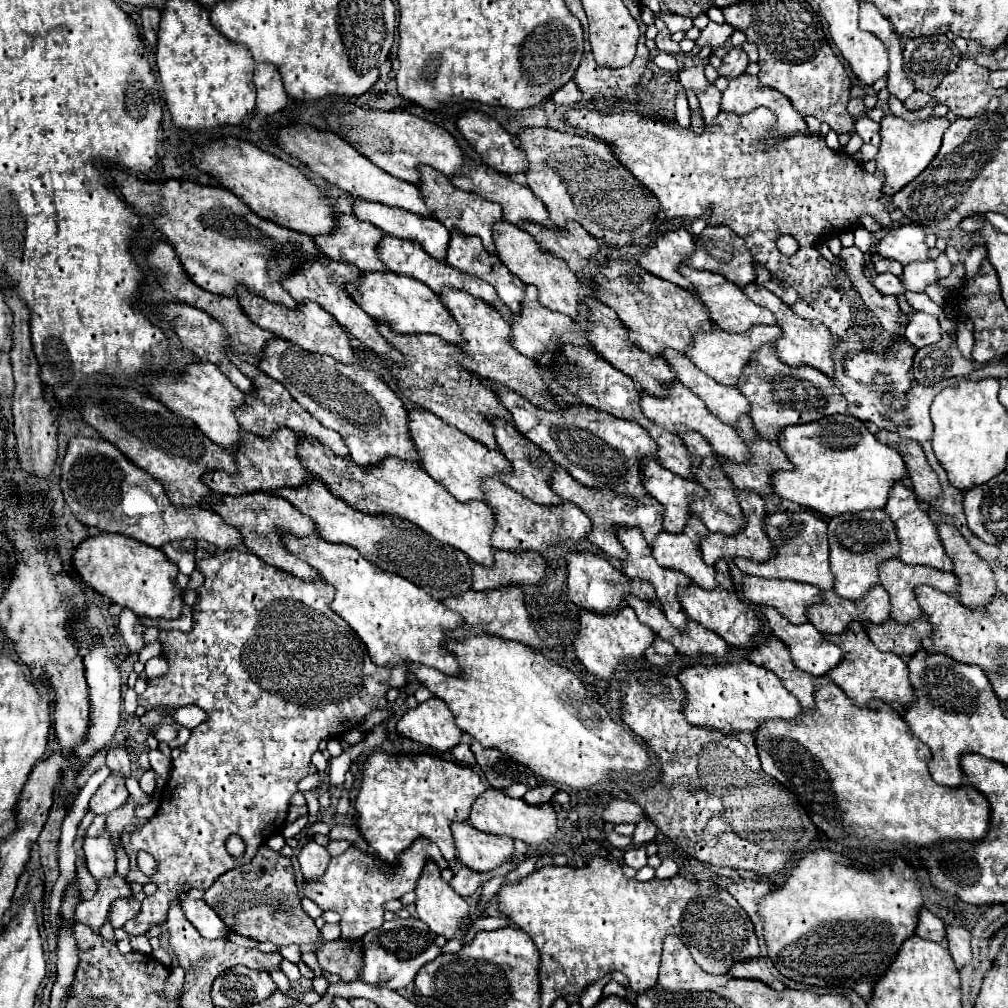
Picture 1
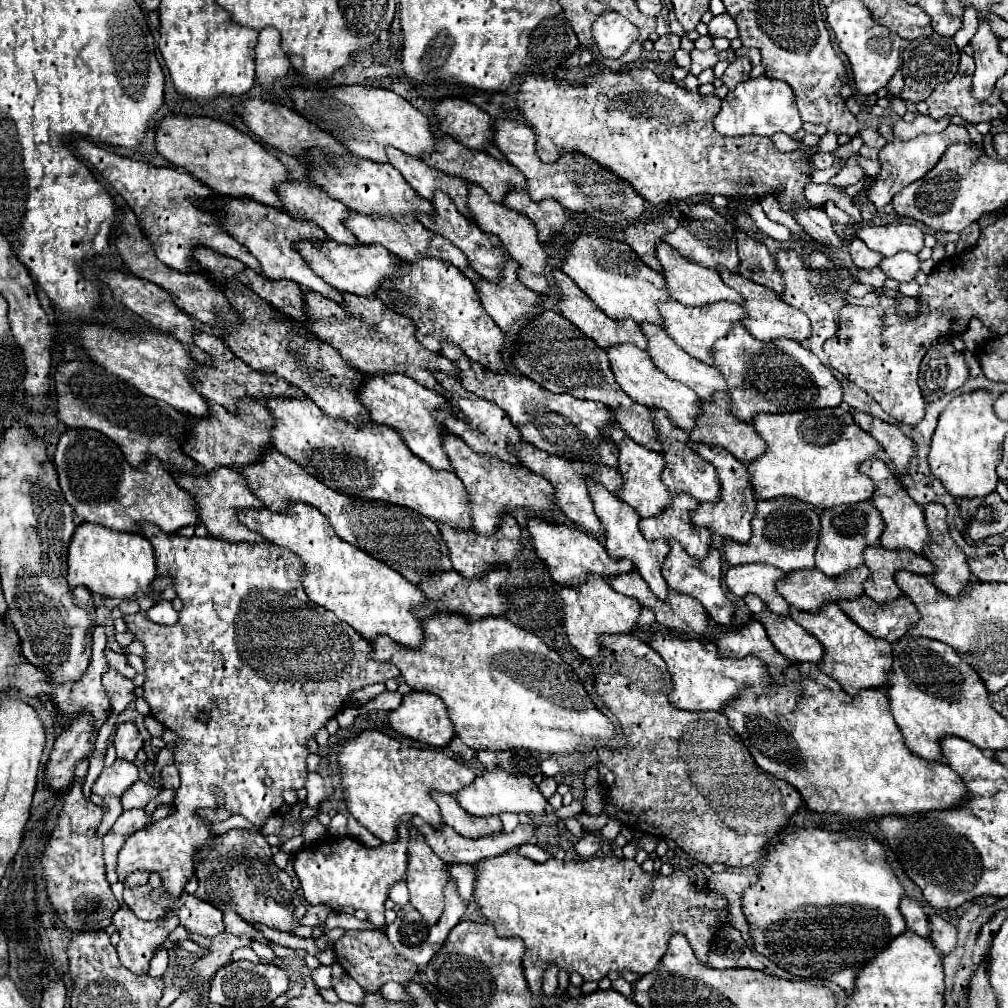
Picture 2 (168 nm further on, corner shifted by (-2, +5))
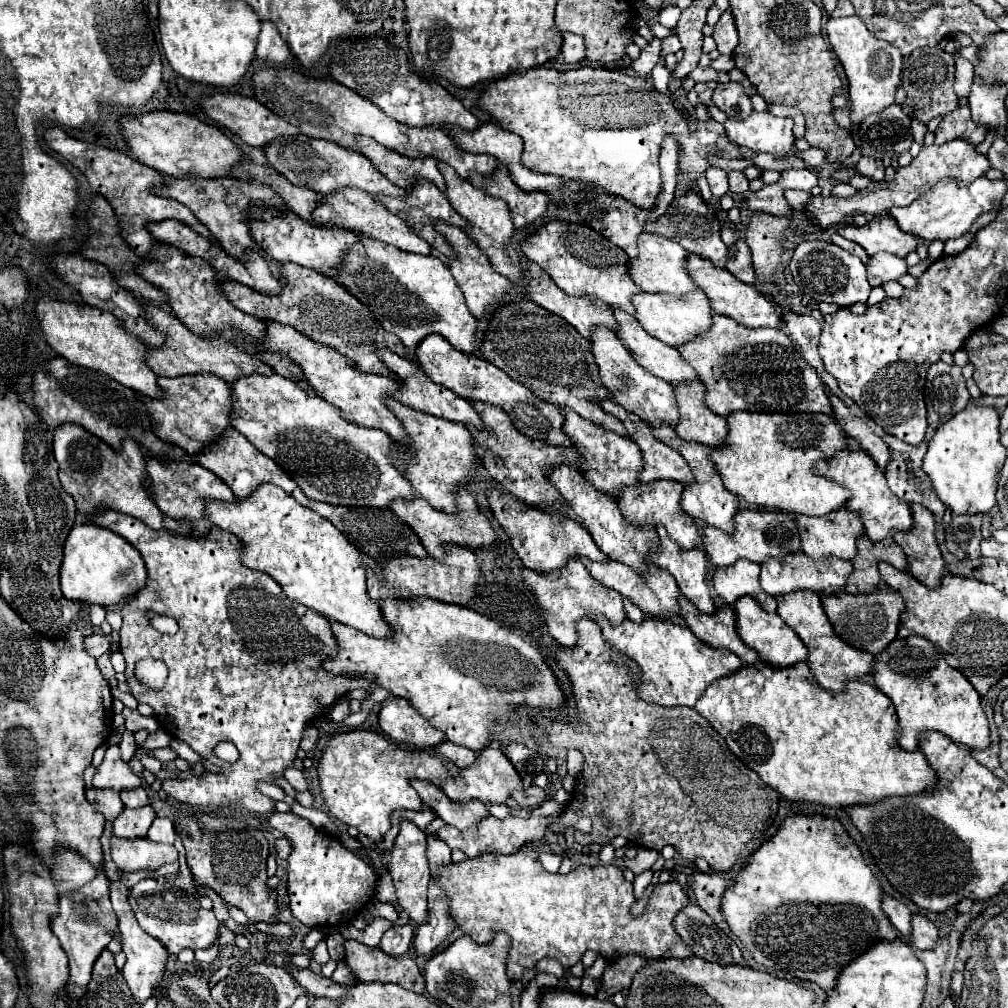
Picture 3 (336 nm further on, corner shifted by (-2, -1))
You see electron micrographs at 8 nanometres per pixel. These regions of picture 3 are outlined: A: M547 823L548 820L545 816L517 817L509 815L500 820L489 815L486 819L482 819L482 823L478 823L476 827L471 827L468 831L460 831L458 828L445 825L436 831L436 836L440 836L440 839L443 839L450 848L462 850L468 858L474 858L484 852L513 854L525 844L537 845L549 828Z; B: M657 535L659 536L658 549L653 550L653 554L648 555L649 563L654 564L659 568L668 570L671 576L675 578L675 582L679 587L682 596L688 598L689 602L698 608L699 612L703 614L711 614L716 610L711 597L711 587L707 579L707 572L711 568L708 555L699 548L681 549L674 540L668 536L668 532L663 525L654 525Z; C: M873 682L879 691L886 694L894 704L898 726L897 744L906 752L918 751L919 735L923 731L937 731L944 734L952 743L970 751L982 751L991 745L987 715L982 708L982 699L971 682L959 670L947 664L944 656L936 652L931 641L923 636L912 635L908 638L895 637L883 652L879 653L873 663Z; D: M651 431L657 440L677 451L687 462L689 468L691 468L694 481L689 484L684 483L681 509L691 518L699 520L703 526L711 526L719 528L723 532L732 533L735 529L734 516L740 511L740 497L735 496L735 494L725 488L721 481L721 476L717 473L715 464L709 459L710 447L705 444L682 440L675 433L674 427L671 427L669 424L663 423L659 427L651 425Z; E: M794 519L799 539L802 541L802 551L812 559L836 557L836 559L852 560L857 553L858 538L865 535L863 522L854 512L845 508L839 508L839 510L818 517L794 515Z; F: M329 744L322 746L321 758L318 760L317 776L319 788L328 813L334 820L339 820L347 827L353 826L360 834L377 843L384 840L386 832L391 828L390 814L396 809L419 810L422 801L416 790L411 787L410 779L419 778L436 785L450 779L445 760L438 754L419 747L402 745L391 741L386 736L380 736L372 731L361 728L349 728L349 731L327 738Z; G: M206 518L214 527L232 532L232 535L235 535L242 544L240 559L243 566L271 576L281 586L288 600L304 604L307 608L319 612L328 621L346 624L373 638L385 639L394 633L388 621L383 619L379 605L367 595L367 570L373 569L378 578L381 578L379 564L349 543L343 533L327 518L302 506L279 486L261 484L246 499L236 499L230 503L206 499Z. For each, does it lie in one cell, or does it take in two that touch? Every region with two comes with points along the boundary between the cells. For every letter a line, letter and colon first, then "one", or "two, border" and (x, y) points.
A: one
B: one
C: one
D: one
E: one
F: one
G: one

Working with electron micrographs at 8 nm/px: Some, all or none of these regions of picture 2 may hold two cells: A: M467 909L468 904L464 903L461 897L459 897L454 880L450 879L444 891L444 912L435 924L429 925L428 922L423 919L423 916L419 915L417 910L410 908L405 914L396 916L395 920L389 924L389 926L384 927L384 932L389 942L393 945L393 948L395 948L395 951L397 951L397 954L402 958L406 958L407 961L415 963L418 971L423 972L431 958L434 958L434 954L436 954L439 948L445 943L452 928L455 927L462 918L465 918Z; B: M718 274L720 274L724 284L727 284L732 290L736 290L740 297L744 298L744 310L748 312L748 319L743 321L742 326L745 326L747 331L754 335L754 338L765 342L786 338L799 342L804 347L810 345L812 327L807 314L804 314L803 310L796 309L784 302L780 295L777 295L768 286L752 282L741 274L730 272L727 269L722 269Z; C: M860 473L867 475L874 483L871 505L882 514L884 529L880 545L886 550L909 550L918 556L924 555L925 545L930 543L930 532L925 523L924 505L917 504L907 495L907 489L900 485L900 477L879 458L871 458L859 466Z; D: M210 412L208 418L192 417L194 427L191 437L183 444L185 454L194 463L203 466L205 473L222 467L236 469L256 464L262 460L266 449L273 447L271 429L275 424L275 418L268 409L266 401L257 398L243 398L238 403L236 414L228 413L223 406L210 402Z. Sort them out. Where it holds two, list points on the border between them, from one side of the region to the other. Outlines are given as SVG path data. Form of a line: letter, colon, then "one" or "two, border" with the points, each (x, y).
A: one
B: one
C: one
D: one

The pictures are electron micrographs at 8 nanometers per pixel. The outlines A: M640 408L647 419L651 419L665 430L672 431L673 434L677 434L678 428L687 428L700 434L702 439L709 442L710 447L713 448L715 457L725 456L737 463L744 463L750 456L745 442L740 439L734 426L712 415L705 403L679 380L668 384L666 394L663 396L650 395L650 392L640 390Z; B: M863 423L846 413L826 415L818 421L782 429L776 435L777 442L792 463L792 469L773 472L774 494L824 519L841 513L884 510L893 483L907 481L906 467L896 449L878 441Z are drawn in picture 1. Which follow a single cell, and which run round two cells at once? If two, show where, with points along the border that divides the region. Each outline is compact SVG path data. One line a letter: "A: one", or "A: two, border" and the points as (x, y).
A: one
B: one

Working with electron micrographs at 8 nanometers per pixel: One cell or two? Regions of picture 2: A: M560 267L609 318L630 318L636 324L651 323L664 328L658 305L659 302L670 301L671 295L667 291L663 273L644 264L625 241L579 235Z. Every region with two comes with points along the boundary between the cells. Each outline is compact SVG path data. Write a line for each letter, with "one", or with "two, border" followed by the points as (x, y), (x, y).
A: one

